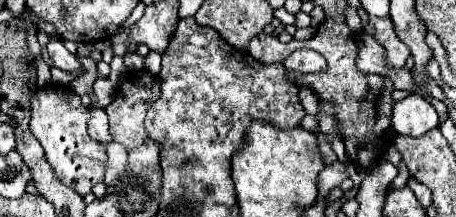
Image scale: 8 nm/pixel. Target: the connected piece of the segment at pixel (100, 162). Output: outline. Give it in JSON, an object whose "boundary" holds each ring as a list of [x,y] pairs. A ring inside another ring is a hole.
{"boundary":[[[43,87],[31,99],[31,133],[45,149],[45,159],[51,165],[53,173],[63,181],[67,187],[77,191],[79,195],[91,193],[91,189],[103,181],[107,169],[107,145],[95,141],[87,133],[87,121],[91,117],[89,107],[81,105],[79,101],[71,101],[77,95],[69,87]],[[79,117],[79,125],[73,125]]]}

